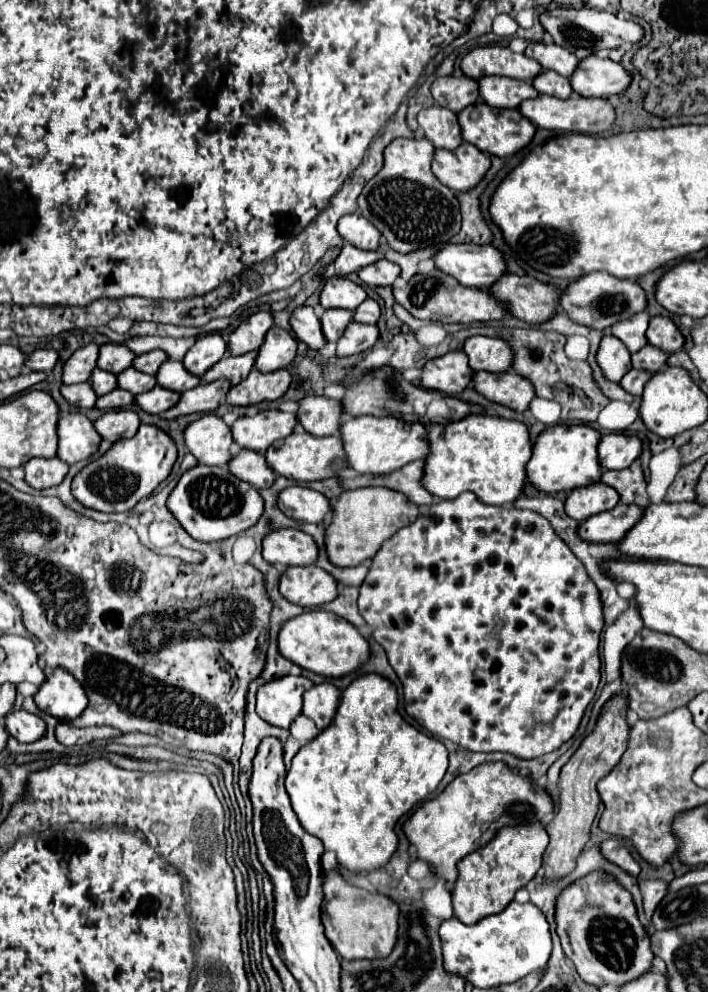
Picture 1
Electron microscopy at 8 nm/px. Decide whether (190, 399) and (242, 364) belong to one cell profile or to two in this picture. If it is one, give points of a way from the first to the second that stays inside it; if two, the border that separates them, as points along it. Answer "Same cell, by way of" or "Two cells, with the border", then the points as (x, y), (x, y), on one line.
Two cells, with the border (202, 383), (215, 382), (215, 380), (225, 379), (228, 380), (232, 384), (232, 386)

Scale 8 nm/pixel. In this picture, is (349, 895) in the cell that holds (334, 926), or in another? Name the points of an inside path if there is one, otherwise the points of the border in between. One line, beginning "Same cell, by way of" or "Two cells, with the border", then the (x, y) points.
Same cell, by way of (346, 911)

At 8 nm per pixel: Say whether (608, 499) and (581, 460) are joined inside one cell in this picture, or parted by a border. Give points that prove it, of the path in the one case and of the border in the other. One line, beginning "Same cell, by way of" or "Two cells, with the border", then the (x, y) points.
Two cells, with the border (568, 493), (571, 492), (571, 490), (576, 490), (580, 487), (584, 488), (585, 486), (592, 486), (597, 484), (597, 482), (601, 481)

